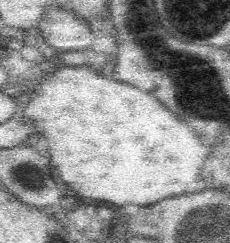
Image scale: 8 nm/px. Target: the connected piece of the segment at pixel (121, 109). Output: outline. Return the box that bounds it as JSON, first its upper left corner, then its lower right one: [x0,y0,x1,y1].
[24,67,206,207]

